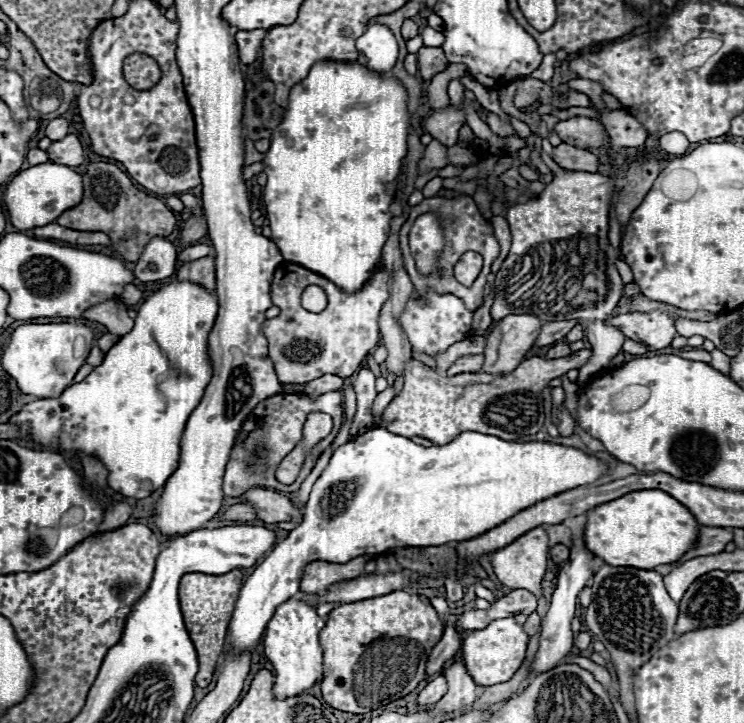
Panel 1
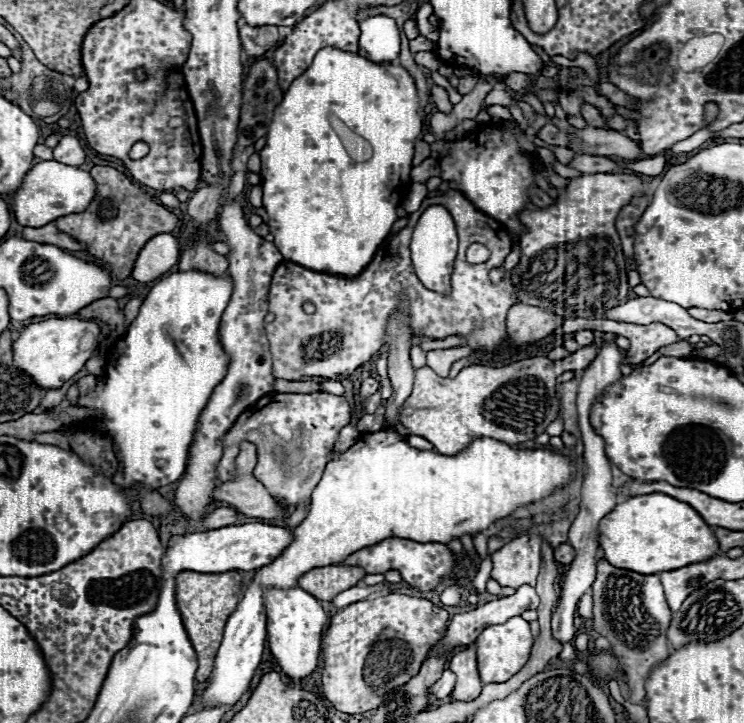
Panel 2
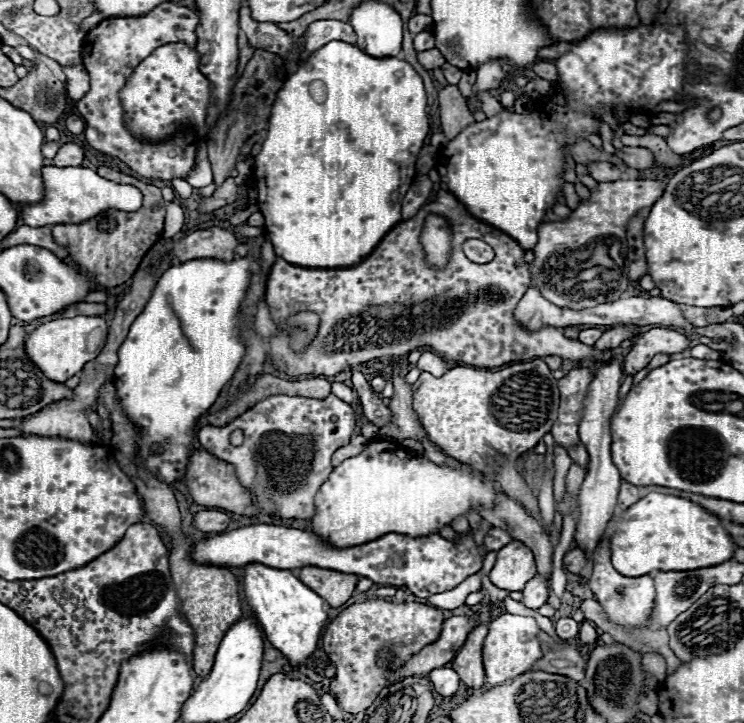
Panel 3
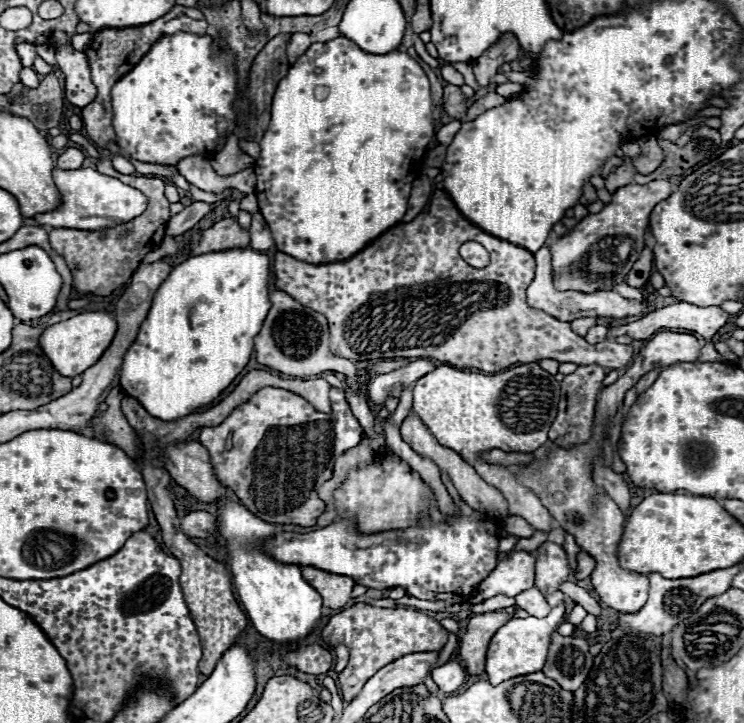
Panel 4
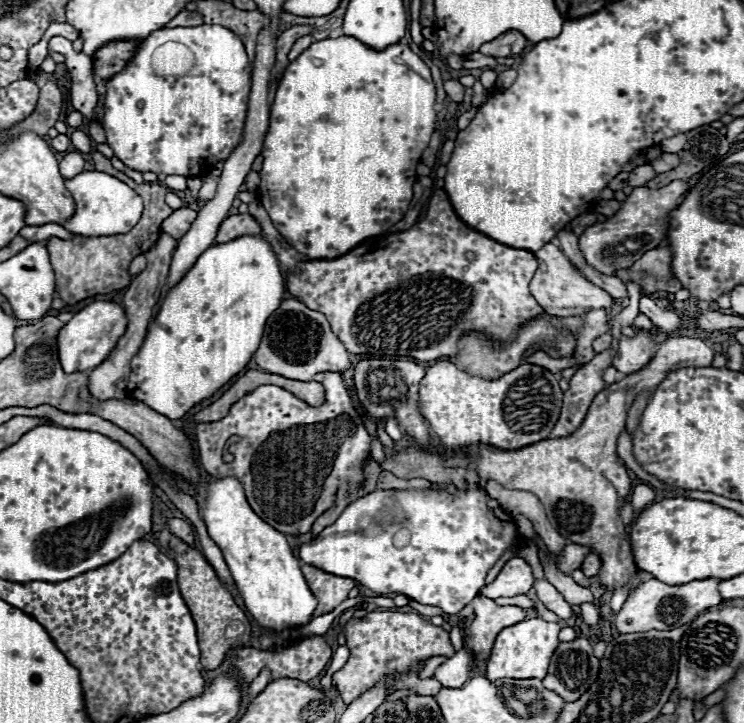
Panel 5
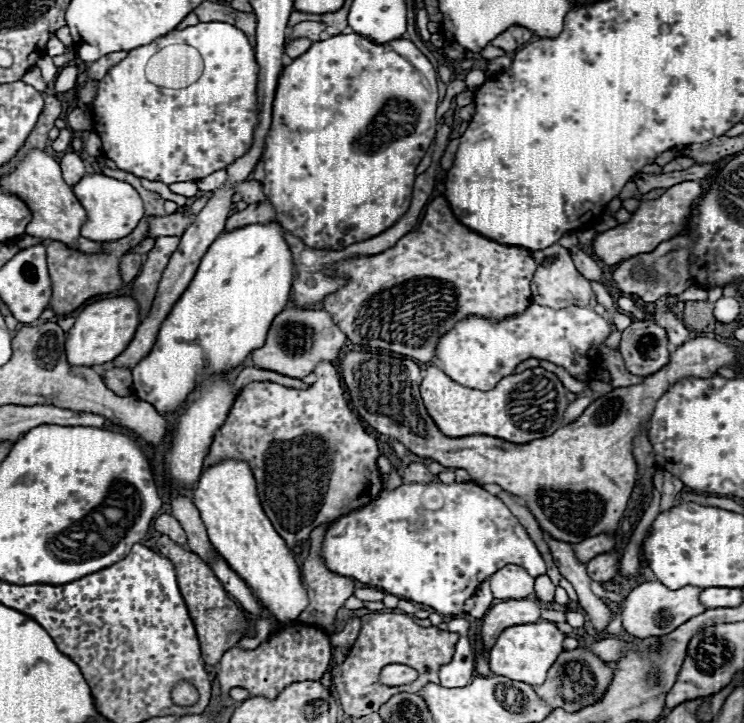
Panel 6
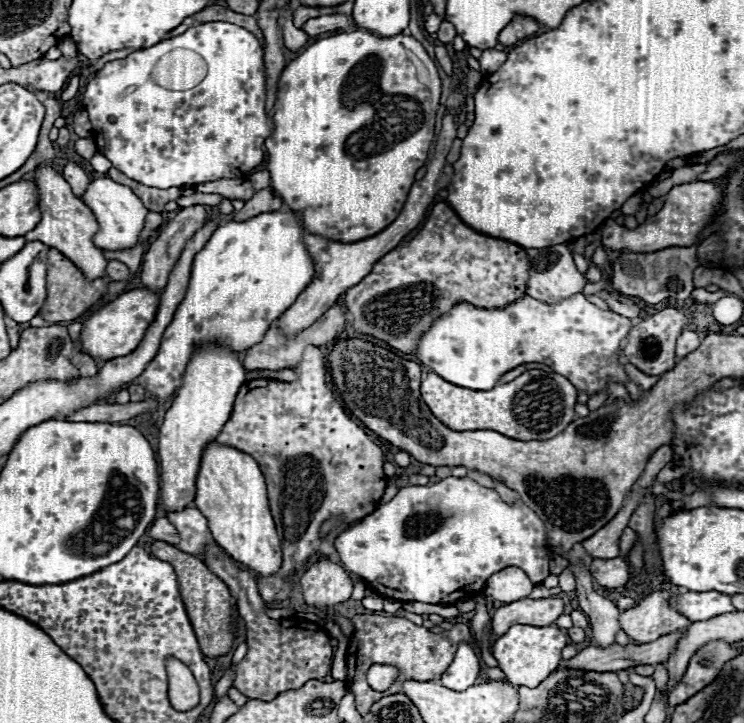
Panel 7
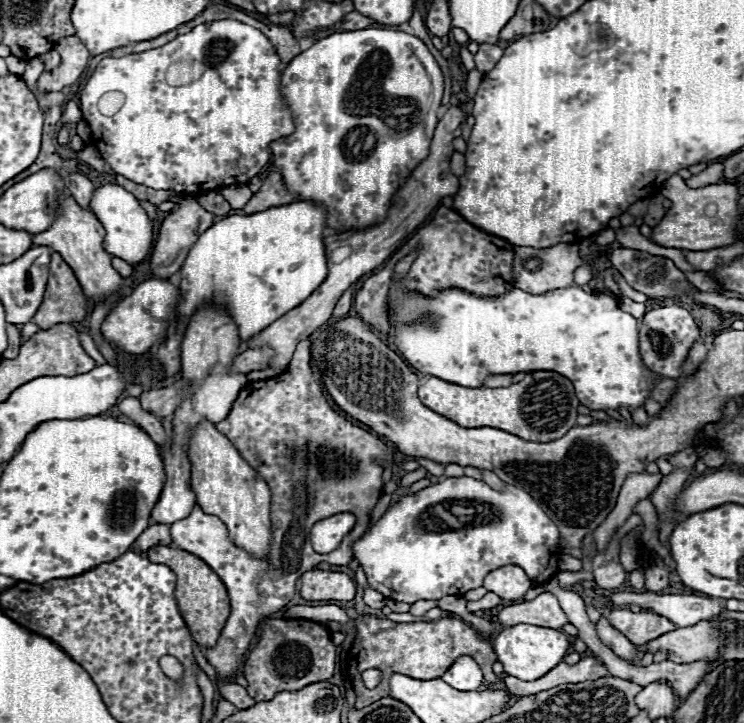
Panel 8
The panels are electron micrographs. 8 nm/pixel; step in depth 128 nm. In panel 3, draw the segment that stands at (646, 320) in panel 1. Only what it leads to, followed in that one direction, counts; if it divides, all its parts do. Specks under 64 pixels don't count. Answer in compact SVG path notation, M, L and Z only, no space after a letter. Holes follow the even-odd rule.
M650 328L646 332L640 332L634 336L632 350L624 358L624 372L628 376L642 370L654 354L666 352L666 354L680 354L690 348L688 338L682 332L670 330L670 328Z

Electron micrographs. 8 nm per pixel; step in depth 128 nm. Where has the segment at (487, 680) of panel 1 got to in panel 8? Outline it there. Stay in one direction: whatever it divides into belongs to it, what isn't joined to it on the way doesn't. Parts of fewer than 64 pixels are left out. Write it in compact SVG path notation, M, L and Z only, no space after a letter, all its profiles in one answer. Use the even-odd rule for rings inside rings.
M516 624L516 626L504 628L494 638L492 644L498 656L498 662L502 662L504 666L504 672L520 680L538 680L540 676L548 674L556 664L562 662L562 658L568 654L568 648L570 648L568 636L564 632L558 632L554 628L532 626L532 624Z

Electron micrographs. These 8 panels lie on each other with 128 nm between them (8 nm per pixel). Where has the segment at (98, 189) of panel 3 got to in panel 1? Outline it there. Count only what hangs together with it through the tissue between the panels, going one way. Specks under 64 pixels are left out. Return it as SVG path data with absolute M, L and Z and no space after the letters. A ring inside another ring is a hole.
M46 162L18 172L4 190L4 202L10 214L10 222L20 230L32 230L46 226L60 216L60 212L80 204L82 200L82 176L70 166Z

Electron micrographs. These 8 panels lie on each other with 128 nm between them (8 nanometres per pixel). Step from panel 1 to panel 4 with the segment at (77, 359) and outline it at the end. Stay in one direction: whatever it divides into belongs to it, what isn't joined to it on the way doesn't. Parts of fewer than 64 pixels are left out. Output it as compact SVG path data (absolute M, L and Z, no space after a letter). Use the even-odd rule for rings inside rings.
M84 312L84 314L72 316L64 322L48 326L40 334L40 348L44 348L44 354L48 356L48 360L52 360L52 366L56 368L56 372L60 372L62 376L74 378L74 376L82 374L86 368L90 368L92 364L96 364L96 360L102 356L104 348L108 348L108 344L112 342L114 334L116 334L116 320L112 314Z

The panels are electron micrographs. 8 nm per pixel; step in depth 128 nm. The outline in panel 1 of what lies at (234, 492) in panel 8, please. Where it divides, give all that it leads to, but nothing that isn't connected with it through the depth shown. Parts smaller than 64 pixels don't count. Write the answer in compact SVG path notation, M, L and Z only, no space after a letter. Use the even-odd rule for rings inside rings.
M290 598L276 608L264 632L264 654L276 670L276 680L272 690L276 698L284 700L290 696L298 696L300 692L312 688L318 680L324 678L322 648L318 642L318 634L324 628L324 624L326 622L316 614L316 608L302 600Z

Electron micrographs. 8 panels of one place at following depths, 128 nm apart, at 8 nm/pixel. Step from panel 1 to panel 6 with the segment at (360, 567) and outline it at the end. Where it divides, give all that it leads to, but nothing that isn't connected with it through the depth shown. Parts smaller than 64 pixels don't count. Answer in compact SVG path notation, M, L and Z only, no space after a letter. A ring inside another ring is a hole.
M324 524L324 526L320 526L320 528L314 528L312 534L310 534L310 556L308 556L306 562L302 564L302 578L304 578L308 596L310 596L310 606L304 610L304 614L298 618L298 622L334 630L332 622L334 622L336 610L338 610L338 608L340 608L340 606L354 594L354 580L330 572L330 570L326 568L324 560L320 558L320 546L322 546L322 538L324 538L326 528L328 528L328 526Z

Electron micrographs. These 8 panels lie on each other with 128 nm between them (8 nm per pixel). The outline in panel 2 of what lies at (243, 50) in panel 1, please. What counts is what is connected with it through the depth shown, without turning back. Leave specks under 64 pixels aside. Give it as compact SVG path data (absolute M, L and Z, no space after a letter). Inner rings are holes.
M242 24L240 26L240 40L242 40L244 52L250 58L260 58L264 52L268 52L280 40L280 34L278 34L276 26L252 28L248 24Z

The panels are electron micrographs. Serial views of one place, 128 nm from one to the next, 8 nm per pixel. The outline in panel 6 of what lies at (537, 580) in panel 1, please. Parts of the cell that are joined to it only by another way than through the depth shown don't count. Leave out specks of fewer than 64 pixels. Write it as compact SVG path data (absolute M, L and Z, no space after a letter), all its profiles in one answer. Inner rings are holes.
M508 564L490 576L490 588L498 600L520 600L534 592L534 578L518 564Z

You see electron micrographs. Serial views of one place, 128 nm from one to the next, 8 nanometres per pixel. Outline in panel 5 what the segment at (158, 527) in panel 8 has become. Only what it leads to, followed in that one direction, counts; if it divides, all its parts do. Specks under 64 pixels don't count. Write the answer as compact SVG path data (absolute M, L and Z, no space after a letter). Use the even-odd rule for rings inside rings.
M170 518L168 522L168 528L172 534L176 534L178 538L182 538L186 544L194 544L194 530L192 530L192 524L186 522L186 520L180 520L180 518Z

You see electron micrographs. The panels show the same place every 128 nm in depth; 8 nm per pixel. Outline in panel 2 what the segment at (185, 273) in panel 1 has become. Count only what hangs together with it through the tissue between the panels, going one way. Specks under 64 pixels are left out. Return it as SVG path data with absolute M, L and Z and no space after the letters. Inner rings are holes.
M198 240L192 246L188 246L180 256L180 272L188 270L200 270L206 274L222 276L228 270L228 260L222 254L210 250L210 242Z

